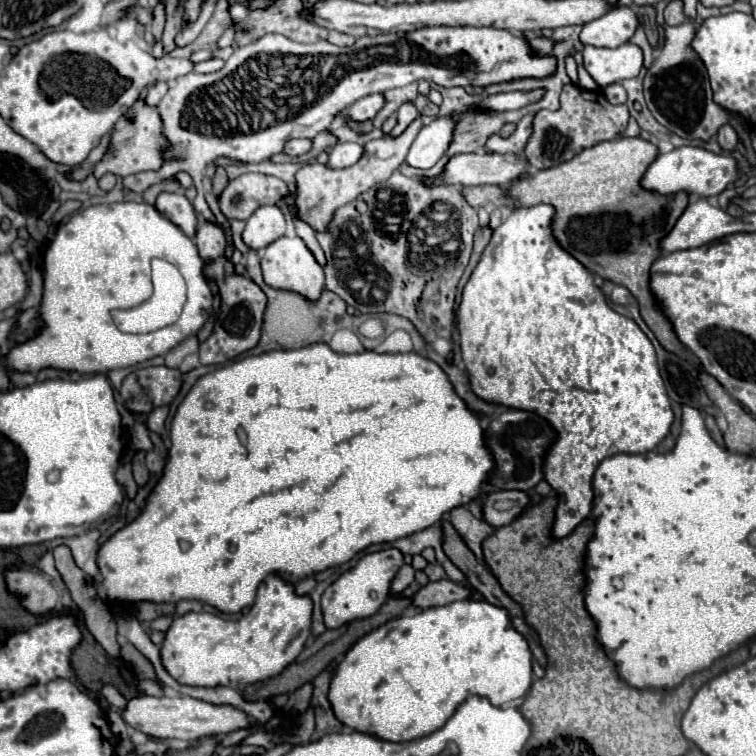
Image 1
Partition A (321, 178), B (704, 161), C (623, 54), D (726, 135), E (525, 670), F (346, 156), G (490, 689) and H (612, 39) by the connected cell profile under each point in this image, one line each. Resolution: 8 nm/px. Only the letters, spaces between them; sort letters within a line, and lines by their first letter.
A
B
C
D
E G
F
H

